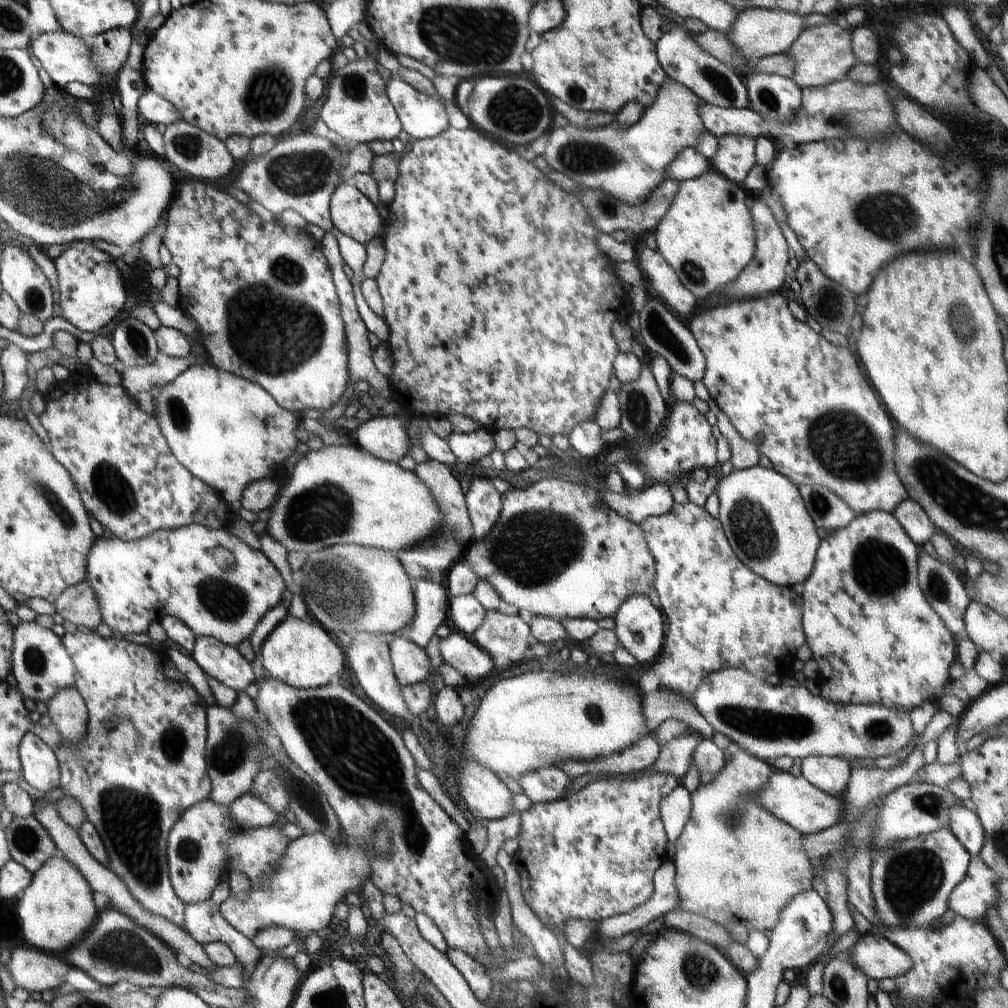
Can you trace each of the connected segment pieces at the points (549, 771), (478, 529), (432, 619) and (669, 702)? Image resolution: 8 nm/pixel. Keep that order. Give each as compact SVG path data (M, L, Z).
M550 767L521 775L519 785L533 803L551 803L565 797L573 779L562 769Z
M475 476L465 495L465 501L474 529L473 538L481 541L488 536L499 519L501 494L488 479Z
M430 577L410 578L415 598L415 617L410 628L403 633L418 646L426 648L436 628L446 618L449 596L438 579Z
M659 686L653 693L645 693L641 703L646 724L651 732L665 720L676 719L687 727L693 727L702 738L713 738L714 728L685 696Z

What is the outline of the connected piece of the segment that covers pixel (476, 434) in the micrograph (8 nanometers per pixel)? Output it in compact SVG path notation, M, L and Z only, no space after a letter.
M478 428L471 433L453 433L446 439L450 450L459 461L475 463L495 450L493 433Z

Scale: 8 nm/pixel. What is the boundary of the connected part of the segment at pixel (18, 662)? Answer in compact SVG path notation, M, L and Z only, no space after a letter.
M22 621L13 630L12 670L17 680L19 692L24 698L30 698L35 704L47 704L61 690L75 688L77 668L66 652L61 638L52 629L47 629L37 621Z

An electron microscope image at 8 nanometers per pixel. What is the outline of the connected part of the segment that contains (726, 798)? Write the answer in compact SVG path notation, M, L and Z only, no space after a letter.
M744 749L729 755L722 770L713 780L699 785L691 792L690 818L675 842L675 885L678 891L678 911L704 914L708 917L710 904L726 914L726 908L746 926L755 931L772 930L782 909L799 893L813 888L813 868L802 844L803 834L786 821L767 811L755 797L767 783L774 767Z

